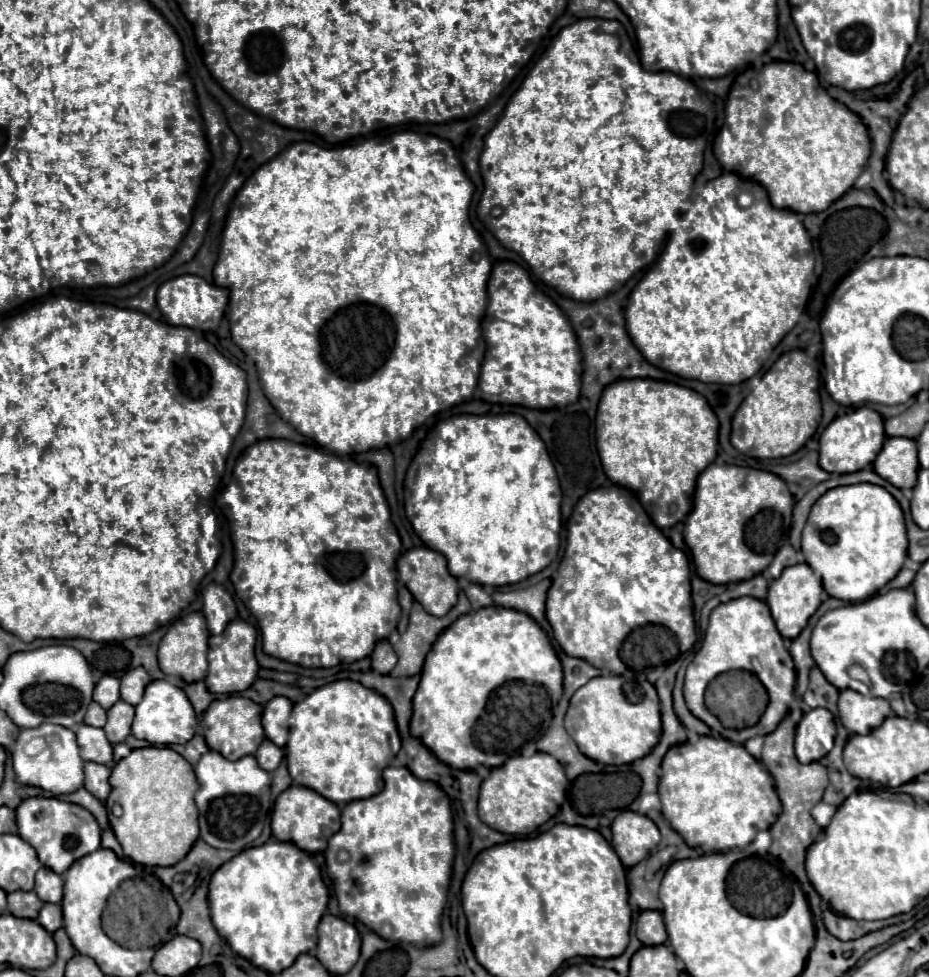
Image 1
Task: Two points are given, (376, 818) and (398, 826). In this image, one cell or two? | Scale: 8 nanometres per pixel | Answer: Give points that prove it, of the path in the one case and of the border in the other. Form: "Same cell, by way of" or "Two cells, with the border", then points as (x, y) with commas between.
Same cell, by way of (394, 827)

